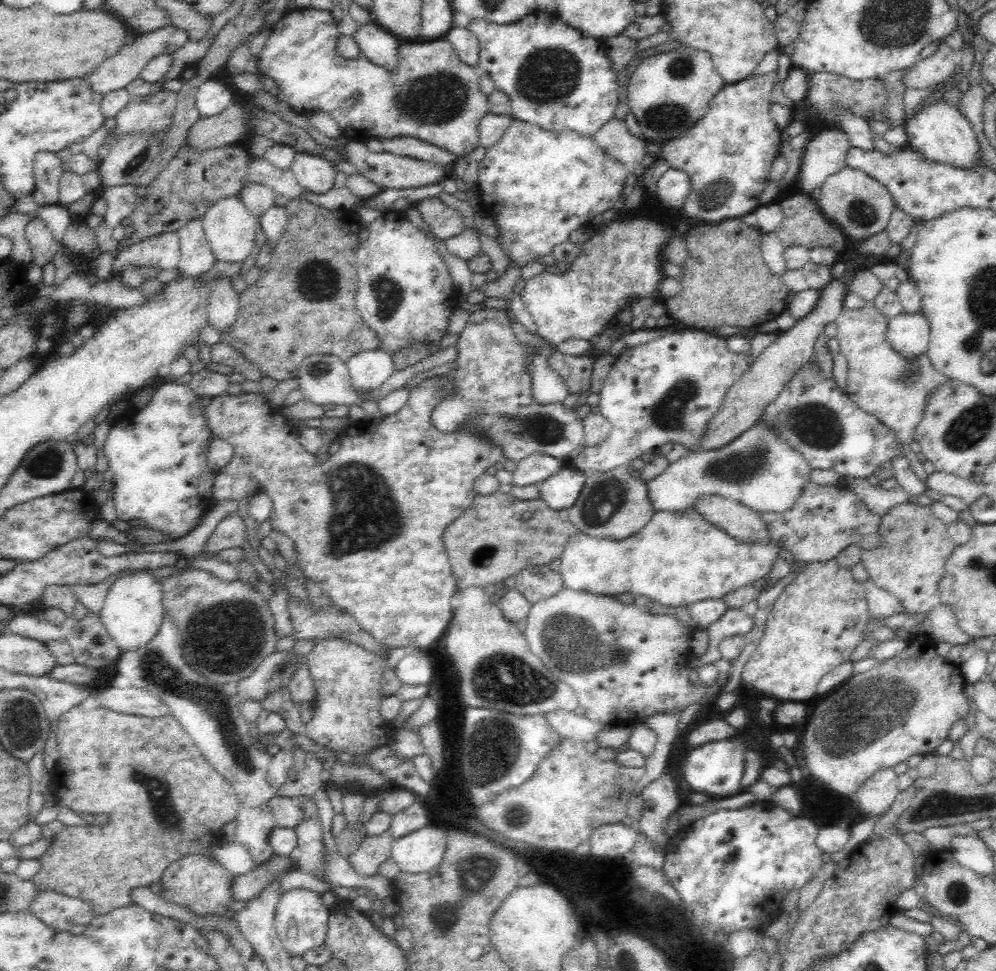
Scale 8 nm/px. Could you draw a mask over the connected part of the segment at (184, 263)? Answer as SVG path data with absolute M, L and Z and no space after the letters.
M201 216L187 222L176 234L181 252L178 269L182 275L200 277L213 268L215 256L205 237Z

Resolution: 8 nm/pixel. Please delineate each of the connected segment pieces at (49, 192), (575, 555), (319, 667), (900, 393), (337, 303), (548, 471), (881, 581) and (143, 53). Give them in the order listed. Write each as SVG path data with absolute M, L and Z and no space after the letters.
M40 152L33 162L35 188L42 192L47 202L59 200L59 180L64 170L63 160L54 152Z
M688 510L686 512L662 512L656 511L656 514L652 516L650 524L646 526L643 530L635 532L632 536L627 536L624 540L604 540L596 539L593 536L583 534L582 532L577 535L571 536L570 542L566 544L564 548L564 554L562 554L561 563L558 573L562 577L562 588L570 588L575 591L586 591L594 593L595 595L612 595L612 594L622 594L622 592L630 592L633 594L641 594L642 596L648 596L652 601L658 600L660 604L669 607L681 607L687 606L688 604L700 602L700 600L720 598L722 599L725 594L740 588L740 586L746 586L746 584L751 584L754 580L764 579L764 576L772 570L772 565L778 557L778 552L781 549L776 543L766 544L766 546L761 546L760 544L740 544L731 536L728 536L720 528L714 527L712 524L708 523L697 511Z
M340 637L327 638L314 643L314 648L306 656L306 667L314 683L314 698L312 700L312 715L304 722L304 735L313 744L328 748L337 753L343 752L351 756L367 756L372 751L392 745L395 732L392 721L386 720L380 712L382 699L385 697L381 689L383 672L386 663L380 655L366 651L356 643Z
M872 302L866 303L860 310L847 309L843 307L838 318L835 320L837 326L836 338L839 340L839 352L847 360L847 395L858 405L858 408L864 412L876 417L882 424L885 424L890 430L895 432L896 438L902 444L913 442L914 430L922 418L922 412L926 408L926 398L930 392L940 386L942 382L949 380L946 375L936 371L930 363L926 353L921 354L915 359L902 359L900 353L896 353L888 341L886 341L886 326L888 319L872 305Z
M291 199L290 202L284 206L285 212L289 222L285 231L280 235L280 238L275 242L275 246L271 252L271 261L263 268L259 280L254 286L247 287L241 294L239 294L239 312L237 314L235 323L231 326L229 331L221 334L221 342L233 346L238 352L242 353L248 362L256 364L264 377L275 378L276 380L286 380L286 378L297 378L297 370L300 363L307 357L313 354L327 354L337 356L345 363L347 360L365 350L374 350L379 348L381 340L378 335L372 330L360 316L358 309L355 307L355 296L359 285L357 284L357 272L354 268L356 264L355 252L359 246L358 235L360 234L361 224L359 218L354 210L348 209L330 209L322 205L312 203L306 199Z
M534 453L518 463L513 485L538 485L566 466L567 463L550 455Z
M916 501L906 502L894 506L882 518L878 530L881 544L871 550L865 550L862 556L861 562L866 567L867 576L876 583L878 588L894 595L900 605L904 607L904 611L910 616L912 614L928 614L930 610L934 610L934 607L941 603L938 585L944 576L946 562L957 546L950 540L947 530L948 526L936 518L928 506L919 505Z
M174 26L160 28L148 33L136 35L134 44L126 44L118 54L108 58L104 64L100 64L92 74L86 77L92 91L105 95L114 92L114 90L124 89L130 82L139 78L140 72L149 64L151 59L161 54L171 54L182 48L186 42L189 42L188 34L184 30L177 30Z

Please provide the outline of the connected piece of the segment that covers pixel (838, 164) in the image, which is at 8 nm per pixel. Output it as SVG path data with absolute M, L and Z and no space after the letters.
M820 127L803 150L800 172L794 180L800 189L798 192L816 196L823 182L845 166L850 148L846 132L838 127Z

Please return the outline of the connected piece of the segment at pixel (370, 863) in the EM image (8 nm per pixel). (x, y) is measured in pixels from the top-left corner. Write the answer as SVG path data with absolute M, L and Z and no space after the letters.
M390 831L383 832L380 836L366 837L358 850L350 856L346 856L350 867L360 876L372 876L378 873L382 862L391 856L391 848L393 845L392 835Z

